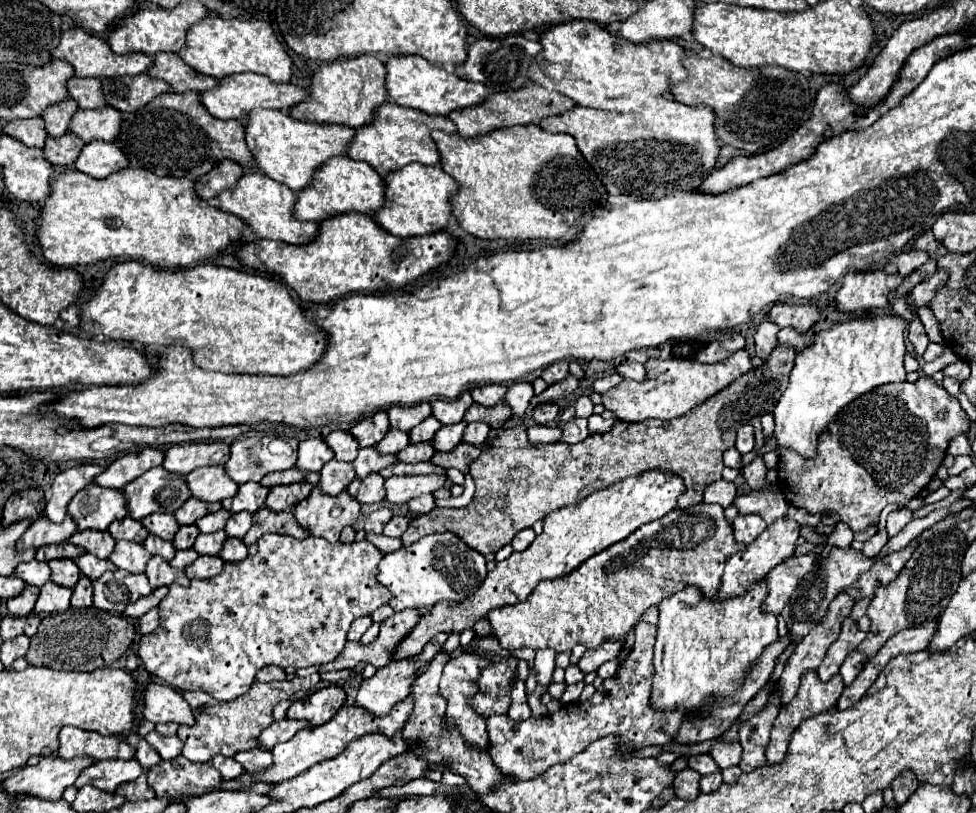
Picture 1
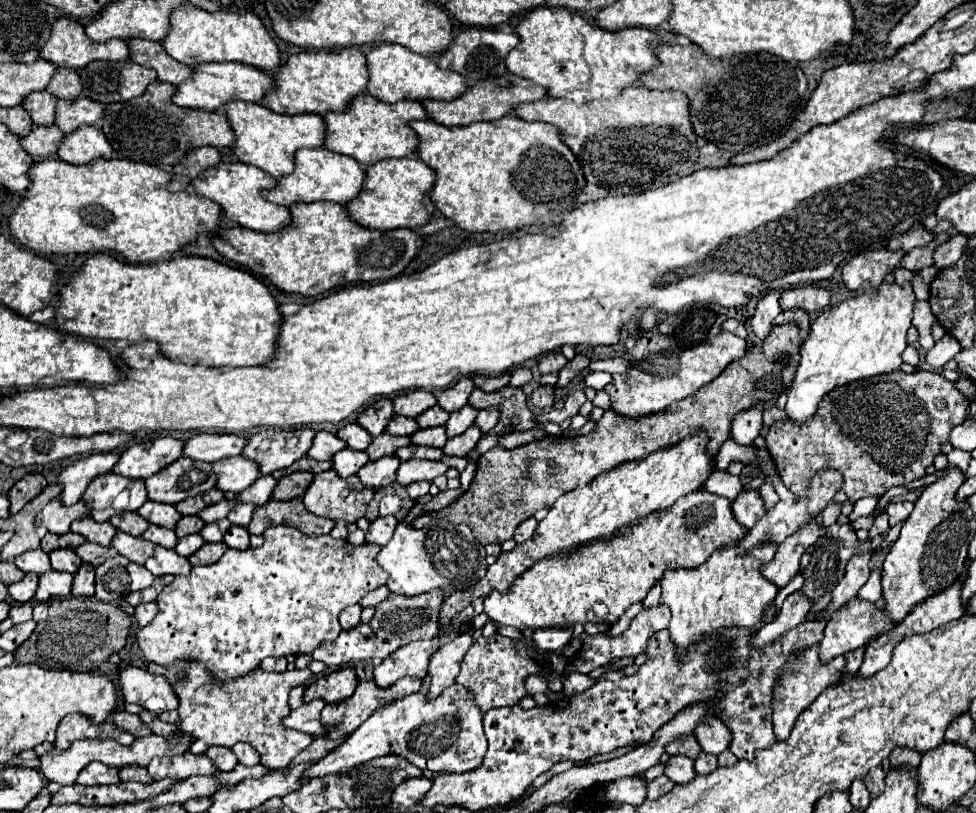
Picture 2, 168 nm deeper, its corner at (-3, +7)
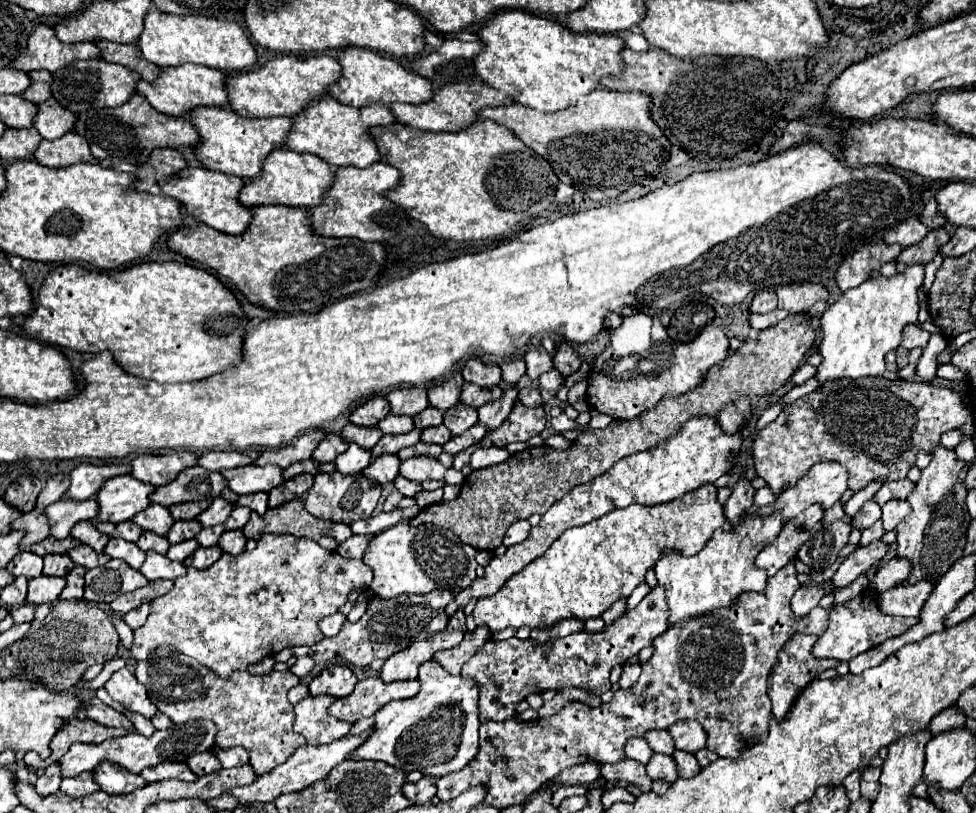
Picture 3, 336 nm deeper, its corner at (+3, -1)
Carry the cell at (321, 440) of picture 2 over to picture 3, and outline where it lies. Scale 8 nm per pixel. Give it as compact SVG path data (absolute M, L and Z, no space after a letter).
M329 434L329 436L325 436L321 442L319 442L319 446L315 448L315 452L313 452L313 460L317 460L317 462L333 462L339 454L343 454L345 450L347 450L347 442L345 440L341 440L341 436L337 436L337 434Z

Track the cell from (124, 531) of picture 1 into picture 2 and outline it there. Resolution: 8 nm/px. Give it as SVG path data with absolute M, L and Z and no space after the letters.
M137 512L117 514L117 516L113 516L109 522L111 522L117 530L127 532L127 534L133 534L133 536L141 536L141 534L147 530L147 526L149 526L149 522L143 520Z

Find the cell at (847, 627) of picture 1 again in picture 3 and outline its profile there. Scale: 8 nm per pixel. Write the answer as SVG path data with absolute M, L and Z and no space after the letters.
M867 588L857 598L849 600L841 606L831 606L829 608L829 628L815 642L811 654L815 658L835 658L835 660L841 660L841 662L849 662L857 654L885 642L887 638L899 636L901 632L905 632L915 622L917 622L917 618L899 618L899 616L881 614L879 606L877 606L877 594Z

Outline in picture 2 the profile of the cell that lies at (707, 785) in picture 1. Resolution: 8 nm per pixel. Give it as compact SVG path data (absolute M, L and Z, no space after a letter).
M701 752L701 756L697 756L697 760L695 760L697 774L711 774L715 768L717 768L717 756L709 756L705 752Z

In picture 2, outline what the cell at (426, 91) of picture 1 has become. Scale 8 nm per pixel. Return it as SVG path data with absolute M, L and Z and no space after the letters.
M375 44L365 58L369 68L367 92L389 104L399 100L453 100L467 90L463 76L457 76L457 72L441 70L433 60L415 54L405 46Z

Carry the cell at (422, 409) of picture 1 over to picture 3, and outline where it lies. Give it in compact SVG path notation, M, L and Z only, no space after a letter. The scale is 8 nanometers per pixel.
M425 388L393 390L387 394L387 400L391 404L391 414L395 414L395 416L411 416L413 418L429 406Z

